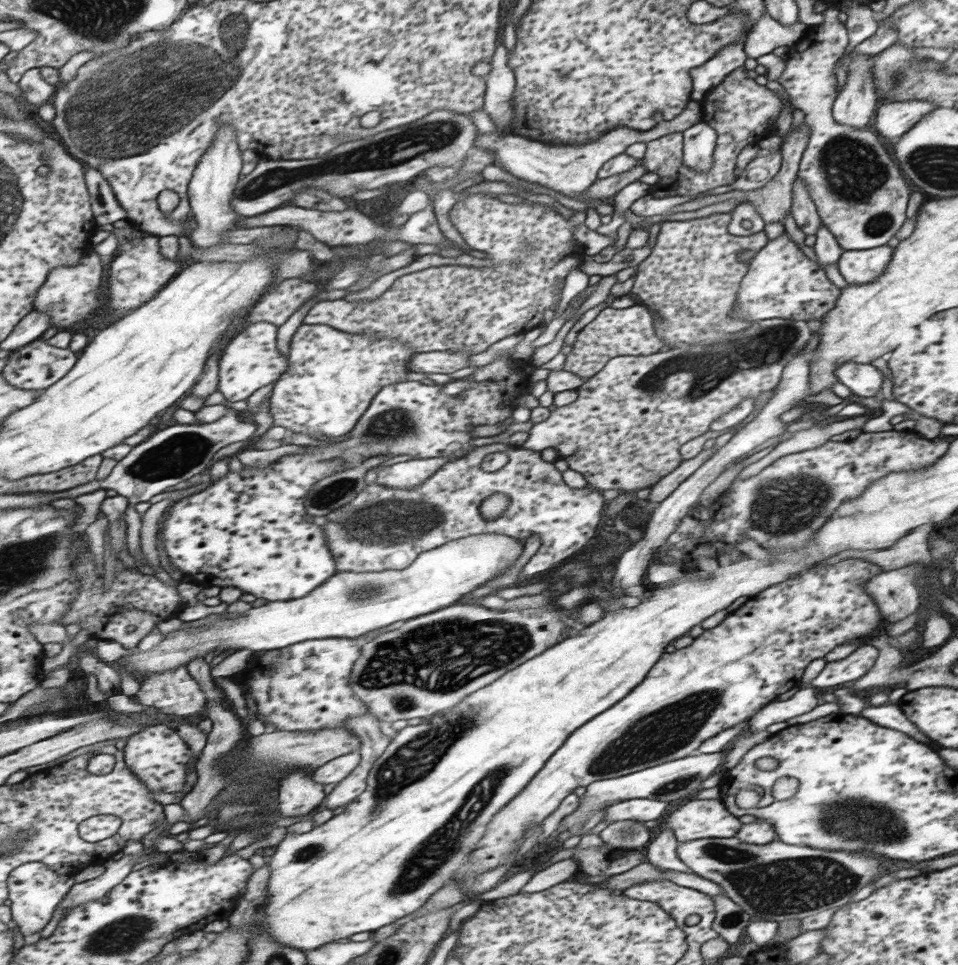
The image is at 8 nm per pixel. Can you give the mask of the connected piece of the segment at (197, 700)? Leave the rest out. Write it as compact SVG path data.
M188 666L167 670L164 674L157 674L140 681L140 690L136 693L136 700L145 706L162 709L167 714L179 716L201 716L205 712L207 694L203 692L201 683L188 672Z

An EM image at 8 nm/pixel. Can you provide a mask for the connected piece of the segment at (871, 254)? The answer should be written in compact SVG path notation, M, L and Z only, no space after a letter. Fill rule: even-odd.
M885 244L867 250L847 250L837 260L839 274L848 285L864 285L881 276L892 260L893 248Z

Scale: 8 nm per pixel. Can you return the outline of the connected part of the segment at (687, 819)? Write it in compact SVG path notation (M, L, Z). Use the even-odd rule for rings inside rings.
M690 799L662 820L655 831L673 831L677 842L699 838L731 838L741 828L741 821L725 810L717 799Z

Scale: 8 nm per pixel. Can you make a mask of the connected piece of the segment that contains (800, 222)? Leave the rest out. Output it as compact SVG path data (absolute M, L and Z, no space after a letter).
M798 175L795 176L793 184L791 184L792 204L791 216L797 225L797 228L807 236L815 235L819 228L820 218L816 213L815 206L809 200L807 188L803 188L803 182Z

